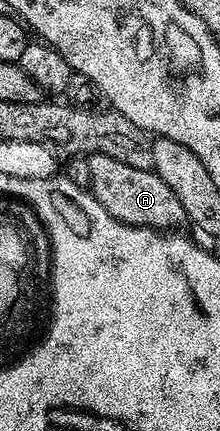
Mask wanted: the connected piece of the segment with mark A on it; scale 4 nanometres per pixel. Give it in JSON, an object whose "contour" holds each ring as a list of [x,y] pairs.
{"contour":[[[105,155],[87,156],[92,178],[92,196],[114,217],[131,227],[154,227],[157,229],[180,229],[185,226],[186,216],[178,193],[158,177],[155,170],[134,169],[134,165],[125,165],[114,161],[114,157]]]}

